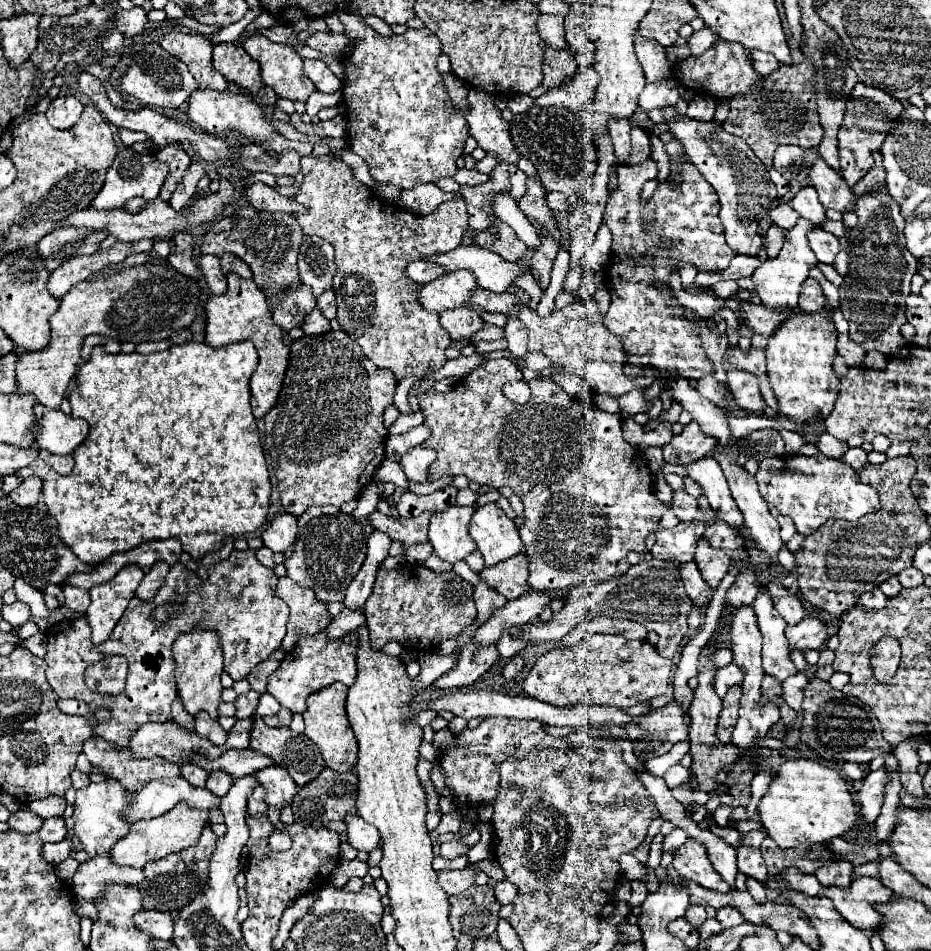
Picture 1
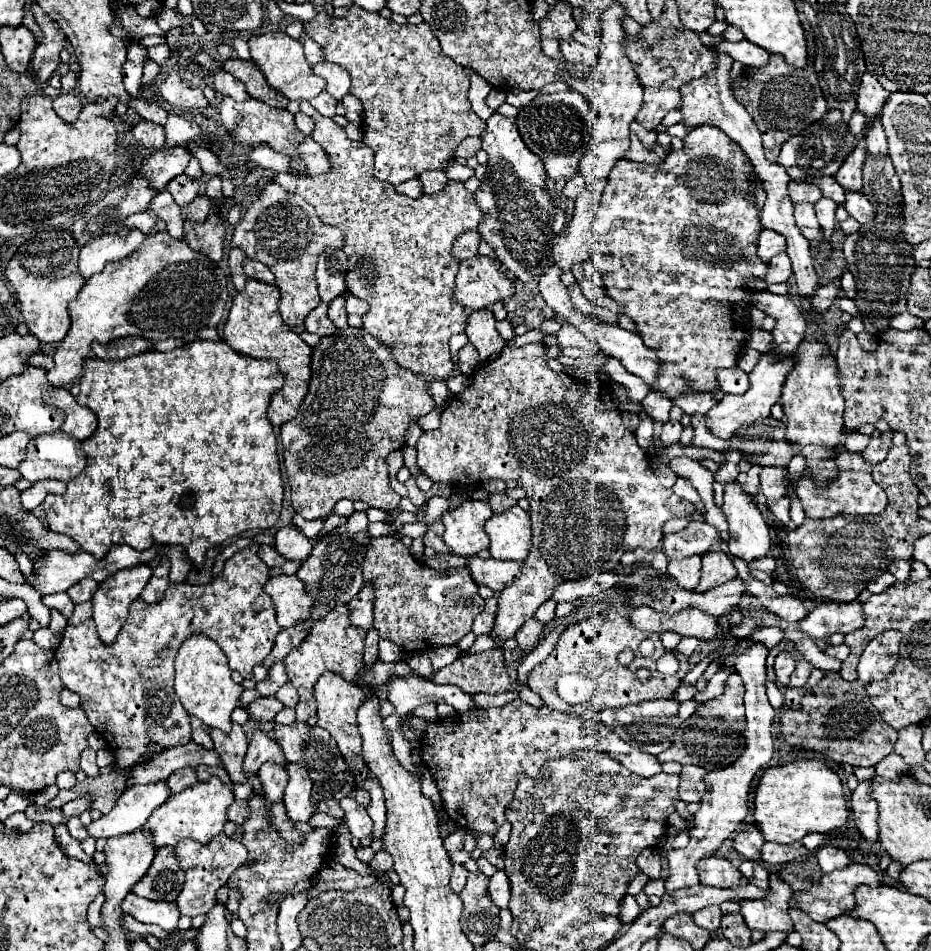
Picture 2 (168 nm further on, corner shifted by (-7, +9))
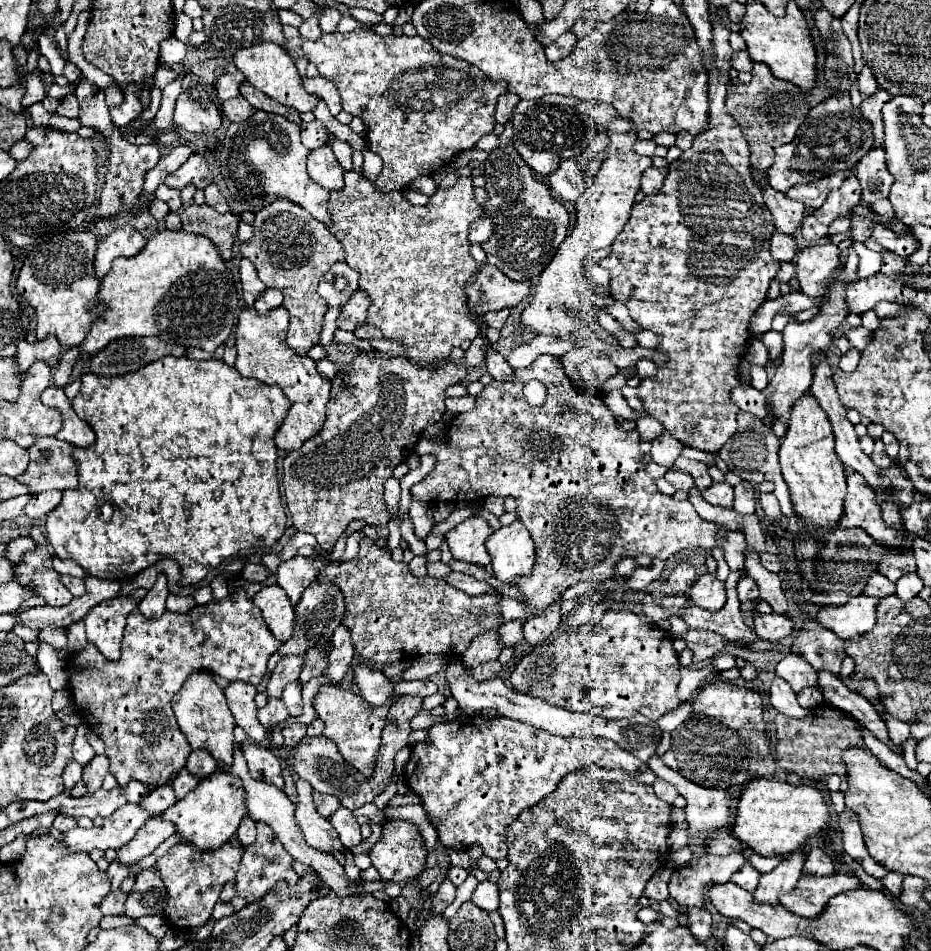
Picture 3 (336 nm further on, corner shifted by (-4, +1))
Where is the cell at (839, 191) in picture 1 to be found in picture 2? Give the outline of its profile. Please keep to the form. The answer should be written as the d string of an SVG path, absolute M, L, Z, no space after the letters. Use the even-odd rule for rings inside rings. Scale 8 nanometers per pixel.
M847 192L847 202L845 202L845 210L861 224L867 224L873 220L873 216L877 214L875 208L871 206L871 202L861 194L861 192Z

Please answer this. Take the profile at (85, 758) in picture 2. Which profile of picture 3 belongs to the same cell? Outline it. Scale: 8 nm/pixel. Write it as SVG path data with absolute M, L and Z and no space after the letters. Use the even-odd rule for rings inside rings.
M84 724L78 726L78 734L76 734L74 742L72 742L72 750L74 750L74 760L80 766L88 766L90 760L94 758L94 750L92 750L92 746L86 740L86 726Z

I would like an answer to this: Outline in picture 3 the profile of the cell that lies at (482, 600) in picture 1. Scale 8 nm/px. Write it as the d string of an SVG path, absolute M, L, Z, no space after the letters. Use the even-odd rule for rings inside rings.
M488 630L484 634L478 634L474 636L474 640L470 642L468 650L462 654L462 662L466 666L472 666L472 664L482 664L486 660L494 660L498 658L502 650L502 644L498 640L498 632L494 630Z

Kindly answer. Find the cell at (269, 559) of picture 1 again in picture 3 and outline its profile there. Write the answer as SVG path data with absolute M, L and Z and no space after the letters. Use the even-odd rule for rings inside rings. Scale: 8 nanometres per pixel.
M246 562L242 568L242 578L250 580L250 582L264 582L270 576L268 568L264 564L256 564L256 562Z

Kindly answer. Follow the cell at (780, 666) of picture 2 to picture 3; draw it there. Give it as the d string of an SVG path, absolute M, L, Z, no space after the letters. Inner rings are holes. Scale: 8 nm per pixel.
M774 676L774 680L772 680L772 686L770 686L770 704L778 712L782 712L786 716L792 716L792 718L802 718L802 716L806 716L810 712L810 710L802 708L796 702L796 692L780 676Z

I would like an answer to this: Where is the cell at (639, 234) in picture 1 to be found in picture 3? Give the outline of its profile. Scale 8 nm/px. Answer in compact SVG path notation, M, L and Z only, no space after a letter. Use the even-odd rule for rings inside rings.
M720 8L710 14L720 74L708 76L708 128L696 134L692 148L668 166L668 176L658 194L648 194L634 204L630 220L610 246L610 256L600 260L600 266L610 272L612 296L630 310L636 324L652 330L660 338L656 352L666 356L666 362L656 368L654 376L640 380L638 396L646 414L662 422L682 444L706 452L722 448L732 432L736 432L738 408L730 402L730 388L740 384L738 362L746 354L750 318L766 300L770 280L780 268L780 262L770 256L770 236L776 230L770 210L762 200L762 190L748 174L748 142L736 120L724 108L732 48L728 42L730 28L720 22L718 12Z

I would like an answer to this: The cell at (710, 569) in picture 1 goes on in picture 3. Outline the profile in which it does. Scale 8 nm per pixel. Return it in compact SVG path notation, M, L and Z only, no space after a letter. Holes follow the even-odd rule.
M702 574L698 582L692 586L692 592L688 596L688 602L692 606L707 609L708 612L722 610L726 602L726 586L716 578L716 574Z

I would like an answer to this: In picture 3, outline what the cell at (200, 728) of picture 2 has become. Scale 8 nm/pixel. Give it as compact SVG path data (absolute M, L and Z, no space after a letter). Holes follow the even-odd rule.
M198 748L198 750L192 750L188 762L186 762L186 768L196 774L196 776L208 776L212 772L216 772L218 768L218 762L212 758L212 754L206 750L206 748Z

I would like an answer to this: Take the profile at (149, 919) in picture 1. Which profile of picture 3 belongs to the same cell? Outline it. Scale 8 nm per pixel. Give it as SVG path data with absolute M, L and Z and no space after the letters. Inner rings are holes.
M114 890L104 898L104 902L100 904L100 910L102 910L102 914L118 916L118 914L124 914L124 902L126 902L126 892Z

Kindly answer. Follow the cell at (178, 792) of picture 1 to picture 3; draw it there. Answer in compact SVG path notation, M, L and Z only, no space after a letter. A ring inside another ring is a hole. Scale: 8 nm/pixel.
M126 802L114 814L106 816L102 826L92 826L90 830L74 828L64 834L62 842L74 852L90 852L94 848L118 850L124 844L128 844L134 838L134 834L142 828L142 824L146 824L150 818L152 816L140 804Z

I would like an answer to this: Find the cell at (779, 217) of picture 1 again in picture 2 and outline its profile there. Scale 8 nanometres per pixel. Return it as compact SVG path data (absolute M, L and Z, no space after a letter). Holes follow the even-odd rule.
M791 180L789 182L789 196L793 202L811 202L815 204L823 194L821 188L815 184L809 184L805 180Z

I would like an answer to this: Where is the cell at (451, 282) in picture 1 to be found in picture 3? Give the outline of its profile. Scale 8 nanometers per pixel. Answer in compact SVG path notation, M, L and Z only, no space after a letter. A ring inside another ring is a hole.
M484 264L482 270L476 272L472 282L466 284L468 306L480 316L490 310L502 310L520 304L528 296L528 290L528 280L512 282L508 276L504 276L498 268L490 264Z

